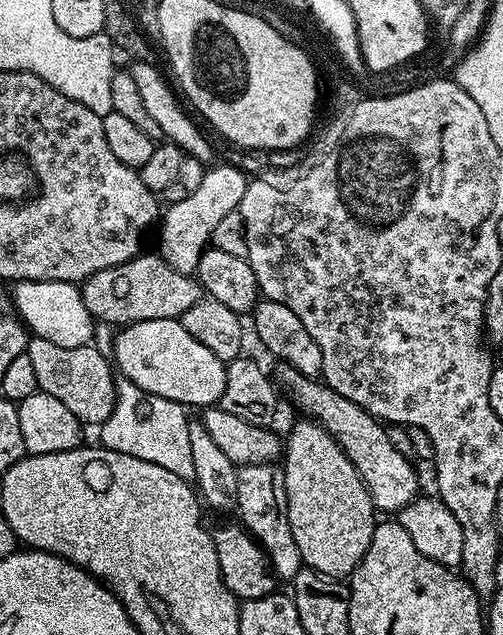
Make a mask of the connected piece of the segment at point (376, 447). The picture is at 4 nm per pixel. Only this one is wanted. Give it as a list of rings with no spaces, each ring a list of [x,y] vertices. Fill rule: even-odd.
[[[280,363],[275,366],[274,377],[281,386],[288,388],[292,401],[301,409],[305,418],[318,421],[342,447],[342,451],[354,463],[358,475],[364,480],[364,486],[372,497],[372,504],[384,515],[399,514],[415,501],[418,496],[420,481],[416,478],[413,462],[402,451],[397,451],[394,443],[390,443],[387,428],[377,418],[372,417],[358,403],[350,403],[342,395],[338,395],[323,380],[304,377],[294,367]]]

